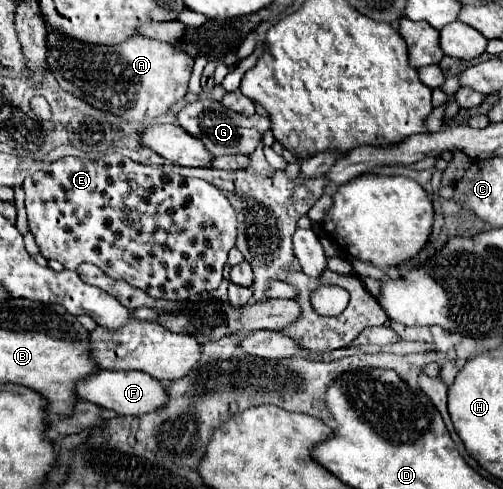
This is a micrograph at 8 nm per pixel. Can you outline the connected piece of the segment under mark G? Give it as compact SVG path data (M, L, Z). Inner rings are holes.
M201 96L197 102L187 104L179 114L179 126L185 128L191 136L199 138L205 148L213 154L213 156L225 156L225 154L253 154L257 144L261 142L263 134L267 130L271 130L271 120L267 116L241 116L237 112L225 112L225 108L221 106L221 102L209 98L209 96Z

